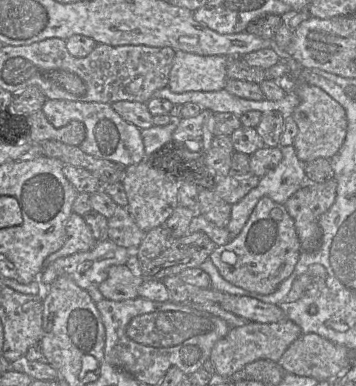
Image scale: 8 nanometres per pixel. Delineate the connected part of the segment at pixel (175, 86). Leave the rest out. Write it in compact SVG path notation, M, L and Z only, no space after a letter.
M176 51L167 86L174 93L223 90L228 80L226 68L230 58L234 57Z

